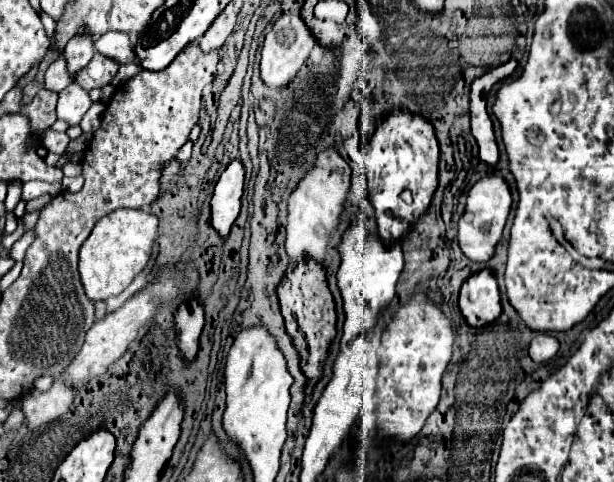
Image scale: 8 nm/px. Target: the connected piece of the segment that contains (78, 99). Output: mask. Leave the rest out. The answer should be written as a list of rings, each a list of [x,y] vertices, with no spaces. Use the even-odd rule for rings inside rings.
[[[77,82],[69,84],[65,90],[59,92],[57,100],[57,118],[65,120],[69,126],[79,126],[85,112],[91,106],[89,92],[83,90]]]

